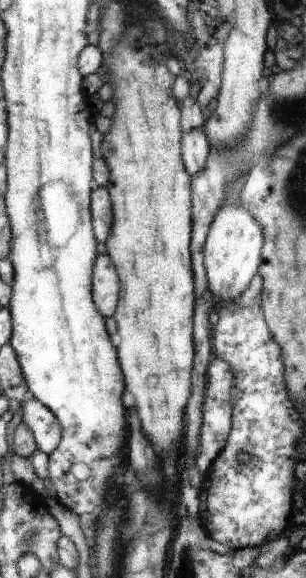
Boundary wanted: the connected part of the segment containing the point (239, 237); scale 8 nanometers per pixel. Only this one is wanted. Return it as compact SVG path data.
M241 203L223 204L216 212L214 223L211 224L210 234L204 248L204 263L206 265L207 280L214 295L216 306L222 302L238 297L244 293L261 267L260 247L262 245L263 230L251 210L247 210Z

